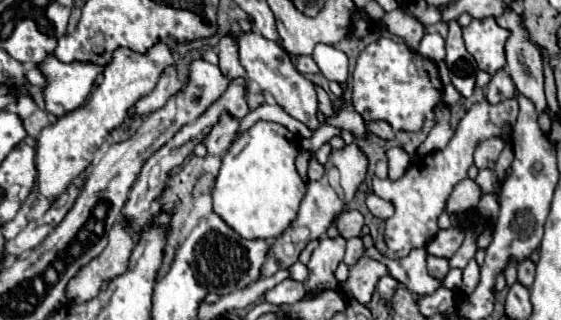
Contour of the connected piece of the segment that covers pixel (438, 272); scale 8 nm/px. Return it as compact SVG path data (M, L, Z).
M428 257L428 273L432 277L438 277L438 281L442 281L446 275L448 275L450 267L448 267L448 261L442 259L442 257Z

